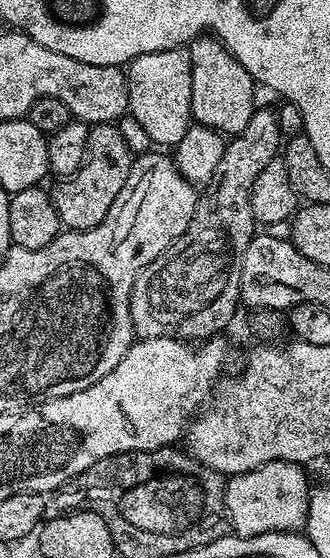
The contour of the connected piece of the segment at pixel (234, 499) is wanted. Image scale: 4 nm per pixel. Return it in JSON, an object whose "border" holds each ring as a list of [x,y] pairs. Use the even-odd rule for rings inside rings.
{"border":[[[267,461],[267,465],[259,465],[259,469],[232,476],[226,482],[223,496],[232,534],[250,539],[268,531],[300,532],[309,521],[311,482],[305,471],[300,463]]]}

